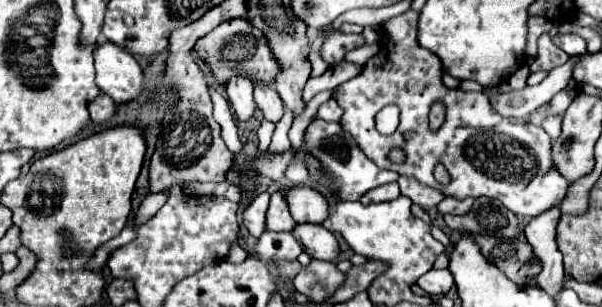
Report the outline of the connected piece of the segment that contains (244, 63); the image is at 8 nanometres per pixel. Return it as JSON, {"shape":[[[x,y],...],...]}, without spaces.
{"shape":[[[232,18],[222,22],[194,44],[194,52],[200,56],[200,60],[208,64],[208,68],[222,86],[226,86],[232,76],[246,76],[250,80],[272,86],[276,74],[280,72],[278,60],[274,58],[266,36],[260,30],[254,30],[254,26],[250,26],[250,18]]]}

